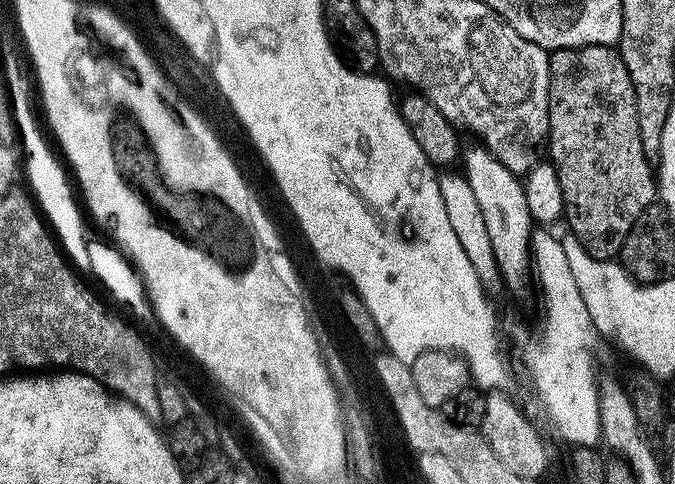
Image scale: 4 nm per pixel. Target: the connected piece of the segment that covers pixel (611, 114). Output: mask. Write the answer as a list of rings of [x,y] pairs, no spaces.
[[[587,44],[585,48],[557,48],[548,57],[548,138],[546,152],[549,152],[550,162],[556,167],[558,182],[564,195],[563,219],[568,220],[576,240],[583,251],[594,260],[612,260],[617,255],[626,238],[626,234],[634,226],[634,222],[646,210],[646,206],[654,203],[658,196],[658,180],[654,175],[653,165],[642,146],[642,138],[638,134],[638,106],[634,94],[634,82],[630,82],[630,74],[622,62],[619,51],[606,44]]]

